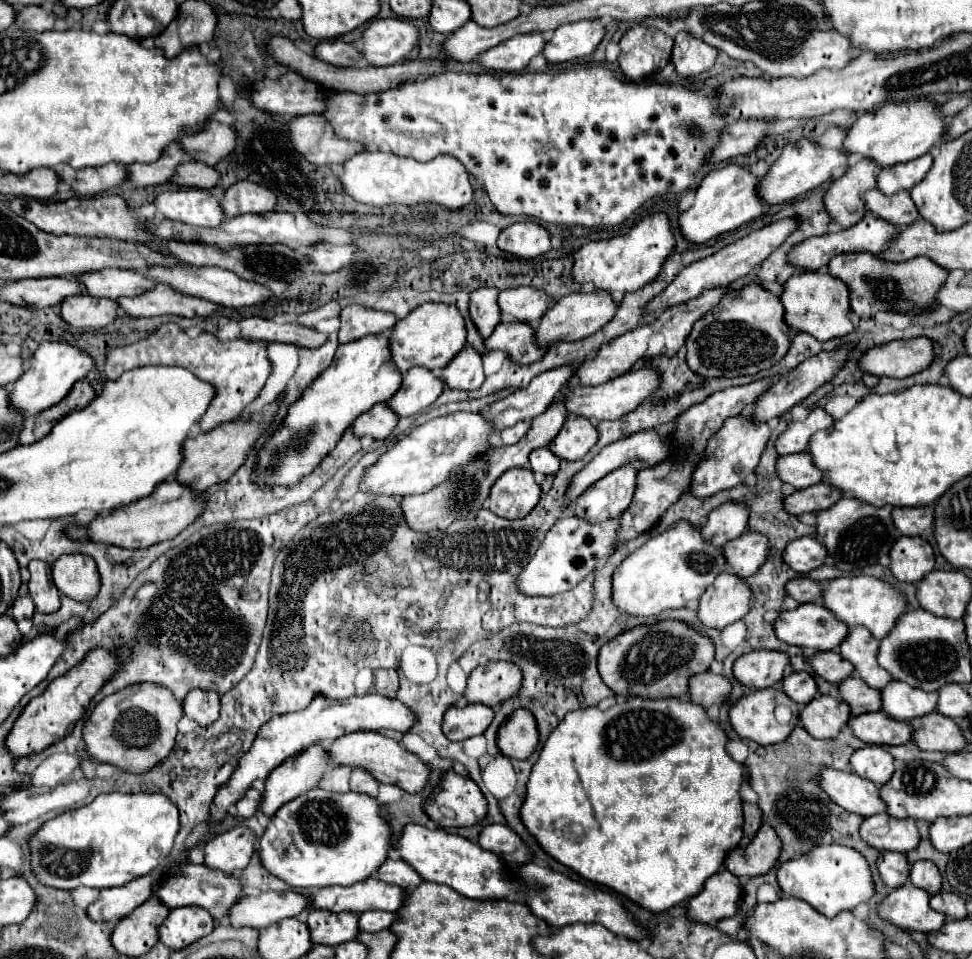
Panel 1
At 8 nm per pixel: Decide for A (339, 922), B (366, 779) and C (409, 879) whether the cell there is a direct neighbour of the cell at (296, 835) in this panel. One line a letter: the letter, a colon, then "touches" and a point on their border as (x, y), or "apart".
A: apart
B: touches (363, 793)
C: touches (380, 866)

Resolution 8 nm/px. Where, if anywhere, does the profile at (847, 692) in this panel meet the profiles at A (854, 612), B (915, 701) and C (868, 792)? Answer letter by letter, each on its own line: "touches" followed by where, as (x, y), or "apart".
A: apart
B: touches (881, 699)
C: apart

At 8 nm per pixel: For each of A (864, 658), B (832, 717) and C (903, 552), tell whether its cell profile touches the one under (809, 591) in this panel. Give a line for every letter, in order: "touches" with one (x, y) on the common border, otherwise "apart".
A: apart
B: apart
C: apart

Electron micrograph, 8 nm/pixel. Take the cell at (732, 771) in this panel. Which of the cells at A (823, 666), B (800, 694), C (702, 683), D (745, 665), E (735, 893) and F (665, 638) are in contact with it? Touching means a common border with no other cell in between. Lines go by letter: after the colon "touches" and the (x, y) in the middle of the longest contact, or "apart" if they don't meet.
A: apart
B: apart
C: touches (697, 703)
D: apart
E: touches (703, 885)
F: touches (652, 698)

